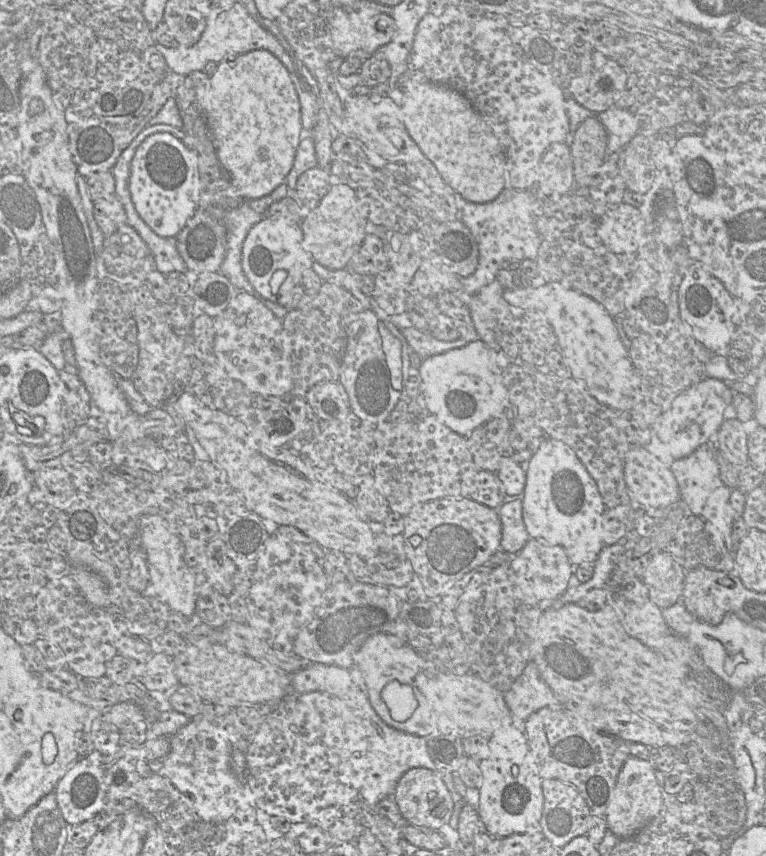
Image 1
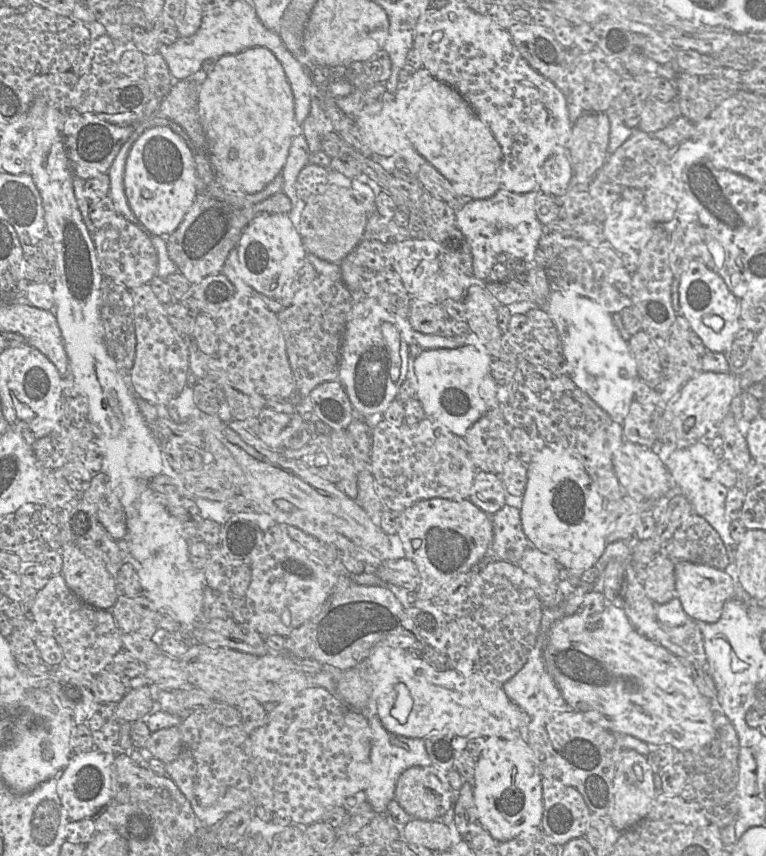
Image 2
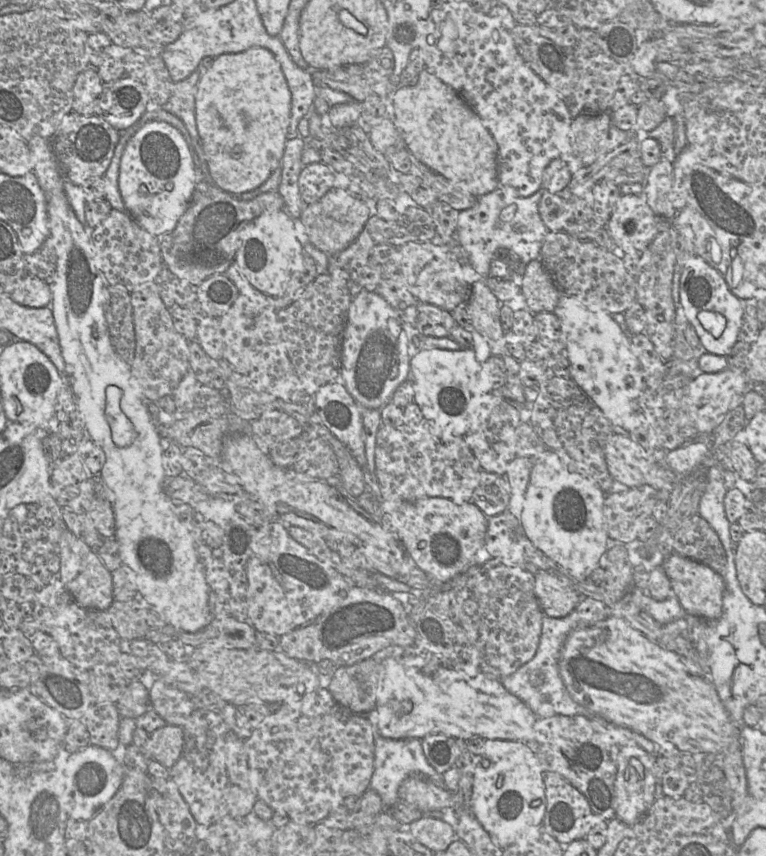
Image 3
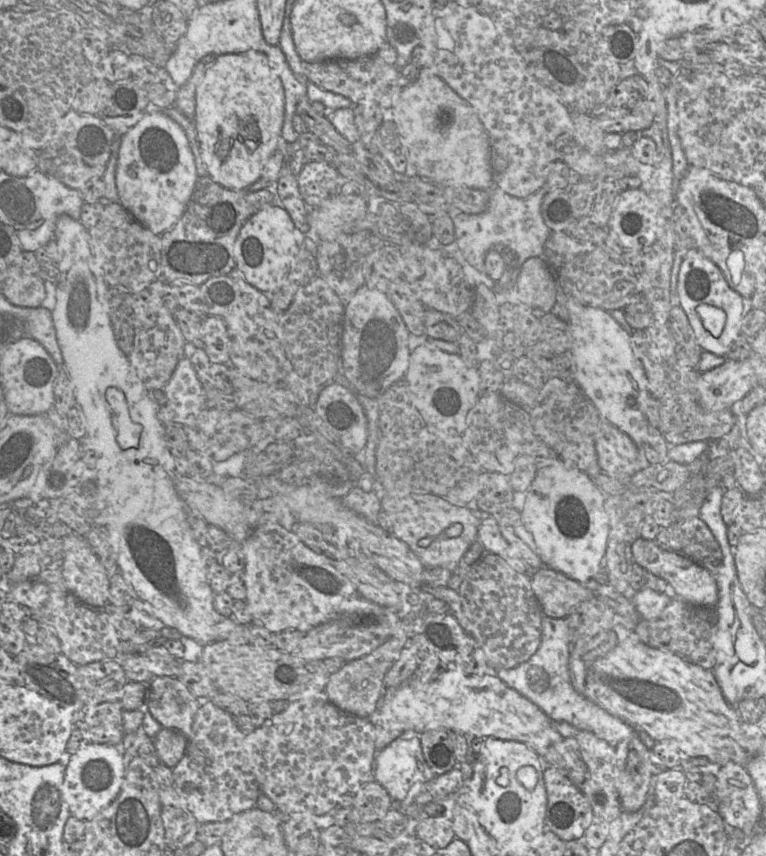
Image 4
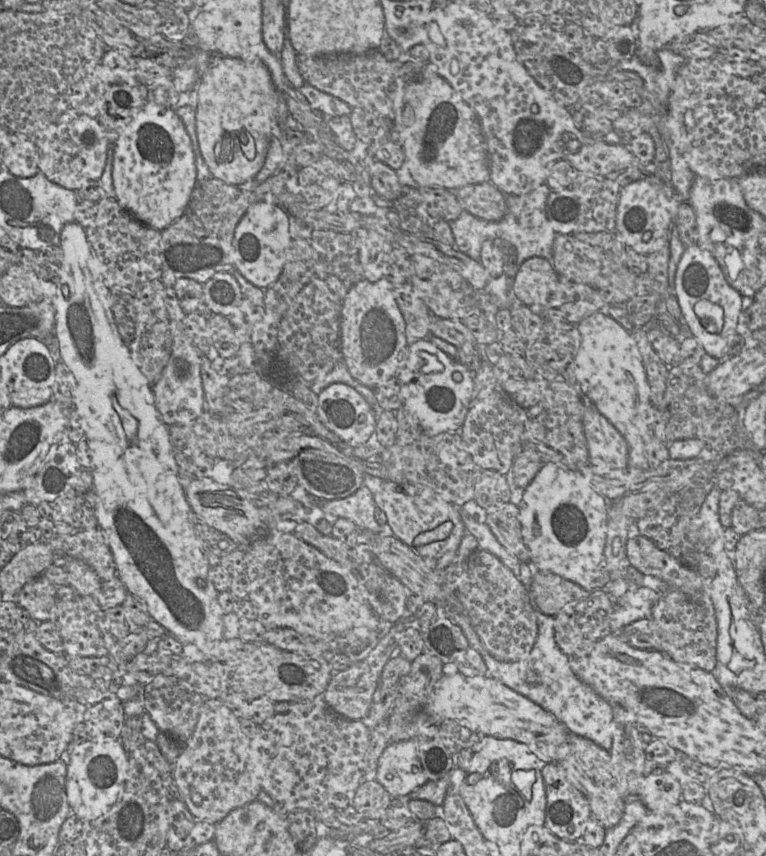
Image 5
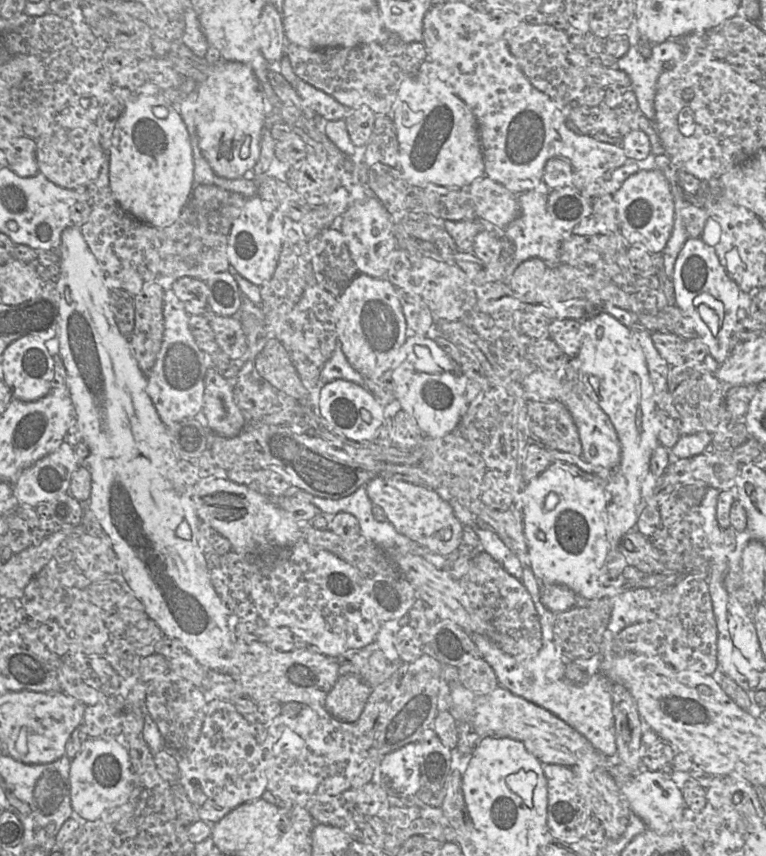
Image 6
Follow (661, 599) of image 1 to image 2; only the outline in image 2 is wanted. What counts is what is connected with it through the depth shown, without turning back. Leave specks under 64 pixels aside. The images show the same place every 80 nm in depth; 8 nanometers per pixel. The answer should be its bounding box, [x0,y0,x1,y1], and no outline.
[644,555,675,604]

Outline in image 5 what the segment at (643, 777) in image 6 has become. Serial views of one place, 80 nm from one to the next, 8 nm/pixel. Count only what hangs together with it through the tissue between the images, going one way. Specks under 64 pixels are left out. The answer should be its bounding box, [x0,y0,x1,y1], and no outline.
[631,772,683,814]

